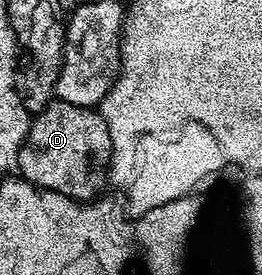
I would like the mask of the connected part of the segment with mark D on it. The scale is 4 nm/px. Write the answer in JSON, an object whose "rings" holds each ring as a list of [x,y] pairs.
{"rings":[[[53,101],[35,112],[28,124],[28,138],[24,140],[18,156],[19,174],[35,187],[52,191],[52,185],[58,185],[58,171],[74,169],[74,161],[86,153],[95,156],[100,138],[103,140],[105,135],[104,117],[99,110]]]}

